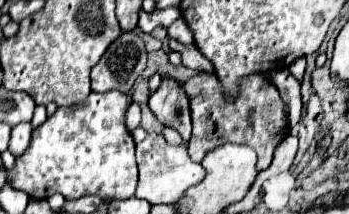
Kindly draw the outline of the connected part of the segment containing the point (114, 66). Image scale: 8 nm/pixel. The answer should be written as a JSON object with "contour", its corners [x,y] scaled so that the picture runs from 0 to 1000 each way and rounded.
{"contour":[[[350,145],[350,164],[298,238],[287,285],[264,313],[264,425],[298,435],[315,416],[338,416],[367,435],[413,313],[413,192],[384,145]]]}

